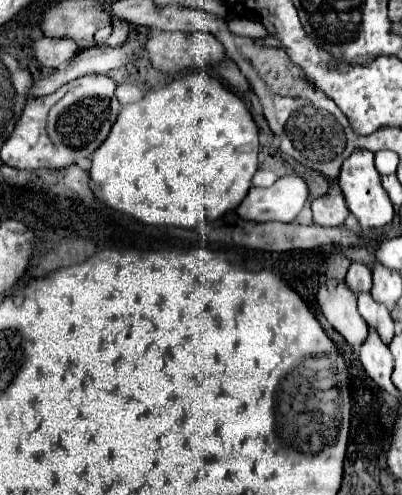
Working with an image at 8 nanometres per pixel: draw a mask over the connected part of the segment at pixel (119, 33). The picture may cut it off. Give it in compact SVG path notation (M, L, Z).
M113 20L113 34L107 38L107 42L105 42L105 46L121 46L125 40L127 40L127 36L129 36L129 32L131 32L131 24L127 24L127 22L123 22L123 20Z

